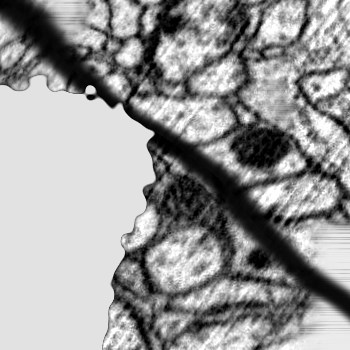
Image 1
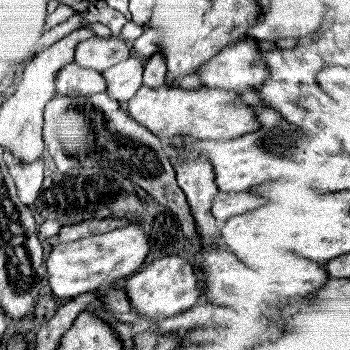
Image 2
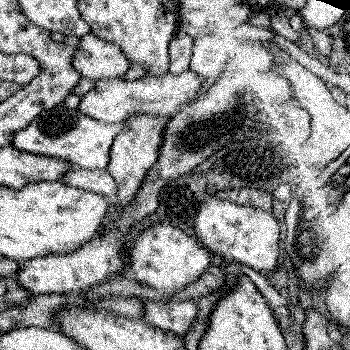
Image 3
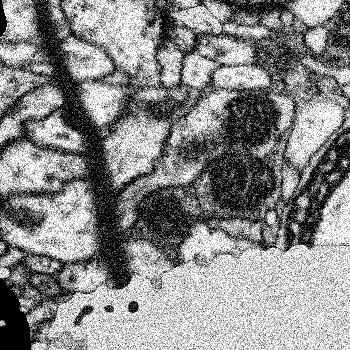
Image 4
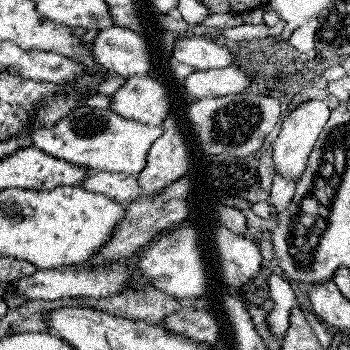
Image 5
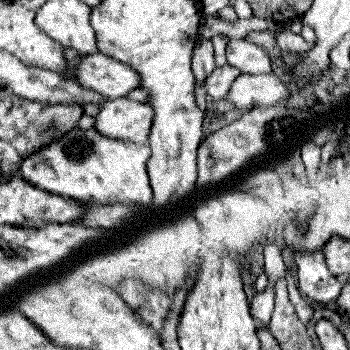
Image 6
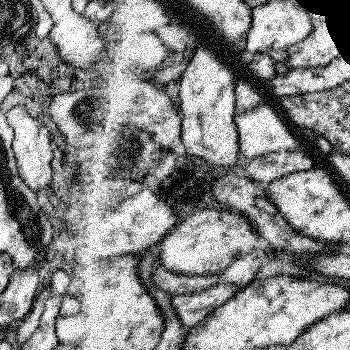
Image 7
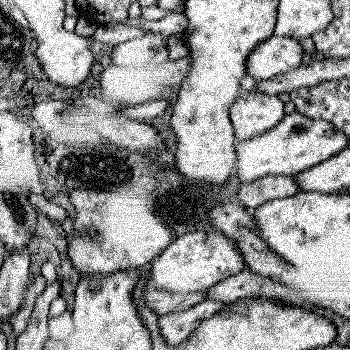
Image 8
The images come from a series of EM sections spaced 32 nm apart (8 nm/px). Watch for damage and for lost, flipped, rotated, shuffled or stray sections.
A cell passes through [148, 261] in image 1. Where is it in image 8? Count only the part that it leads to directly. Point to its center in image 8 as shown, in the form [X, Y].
[196, 261]

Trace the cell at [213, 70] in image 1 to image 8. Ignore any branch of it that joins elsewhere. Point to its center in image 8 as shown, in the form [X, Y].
[278, 55]

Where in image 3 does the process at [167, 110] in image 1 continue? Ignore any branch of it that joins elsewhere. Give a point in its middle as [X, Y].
[115, 102]

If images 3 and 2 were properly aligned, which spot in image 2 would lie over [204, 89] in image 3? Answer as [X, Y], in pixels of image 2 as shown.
[128, 110]

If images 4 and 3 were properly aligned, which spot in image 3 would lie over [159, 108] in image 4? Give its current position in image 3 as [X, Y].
[163, 101]

